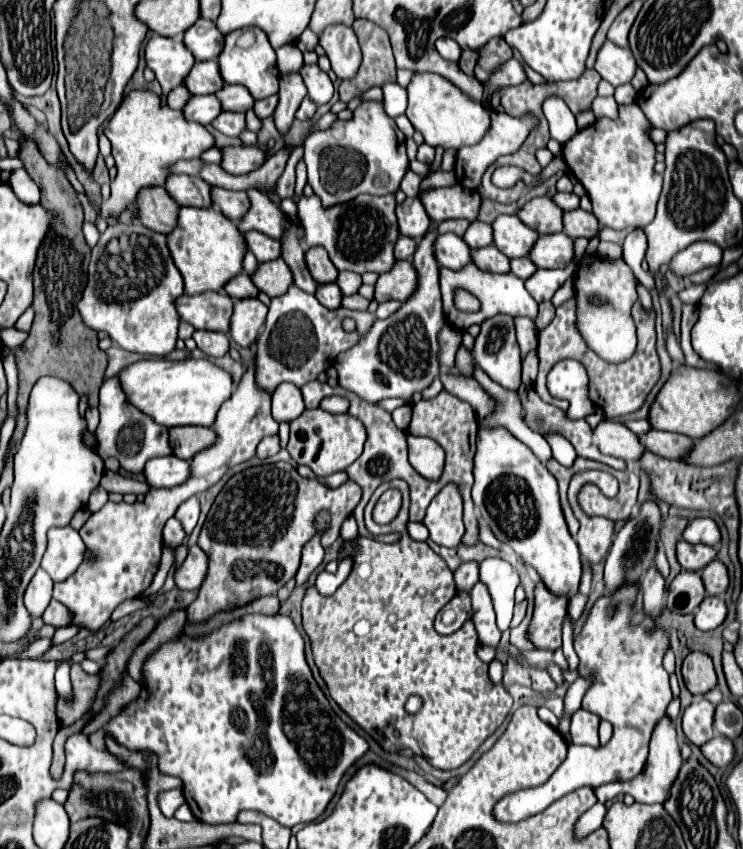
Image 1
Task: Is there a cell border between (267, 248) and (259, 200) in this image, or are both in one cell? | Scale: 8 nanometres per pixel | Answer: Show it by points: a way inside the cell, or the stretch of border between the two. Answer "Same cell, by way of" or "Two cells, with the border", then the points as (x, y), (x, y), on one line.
Two cells, with the border (244, 233), (249, 232), (250, 230), (257, 230), (258, 232), (262, 232), (262, 234), (265, 234), (266, 236), (270, 236), (270, 238), (281, 241)

